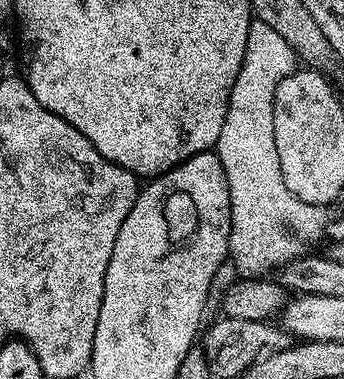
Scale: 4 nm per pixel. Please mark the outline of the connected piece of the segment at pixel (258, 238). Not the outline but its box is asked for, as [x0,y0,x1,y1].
[216,19,327,278]

